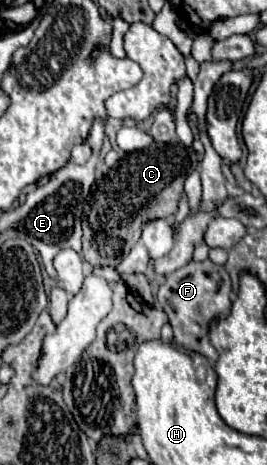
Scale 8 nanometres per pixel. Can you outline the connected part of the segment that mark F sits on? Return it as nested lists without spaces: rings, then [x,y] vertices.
[[[191,261],[179,271],[165,277],[163,285],[157,291],[157,301],[169,317],[173,327],[173,337],[185,349],[199,351],[211,363],[217,361],[217,351],[209,341],[209,327],[213,321],[221,321],[229,315],[231,309],[231,277],[223,265],[205,261]]]

